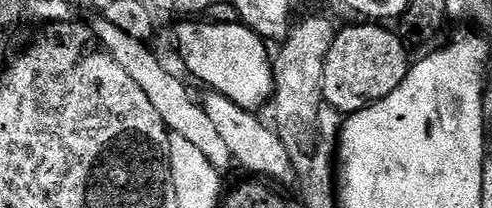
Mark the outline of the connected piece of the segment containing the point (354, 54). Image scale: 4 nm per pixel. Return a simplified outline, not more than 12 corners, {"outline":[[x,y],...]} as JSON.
{"outline":[[389,26],[335,34],[322,98],[349,117],[388,97],[410,72]]}

